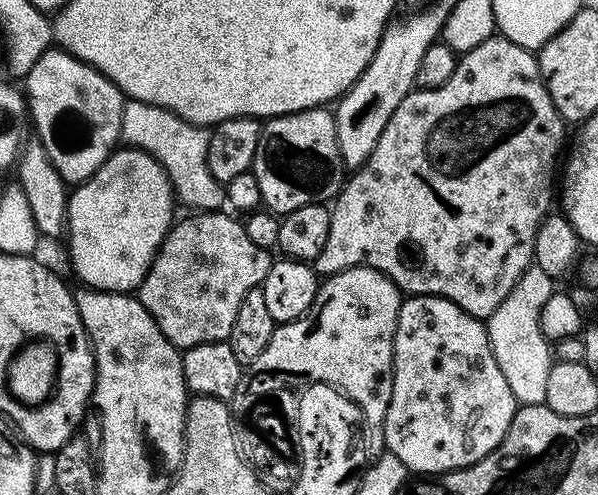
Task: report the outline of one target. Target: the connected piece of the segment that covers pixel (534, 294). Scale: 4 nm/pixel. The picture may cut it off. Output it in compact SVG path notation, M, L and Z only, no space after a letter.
M534 266L527 268L505 298L505 302L501 302L501 306L497 306L497 310L493 310L493 314L485 321L493 358L501 374L505 374L505 382L520 405L541 404L545 398L545 381L549 378L549 370L553 363L553 348L539 325L539 312L543 309L544 302L551 297L551 284L552 277L547 276L545 270Z

